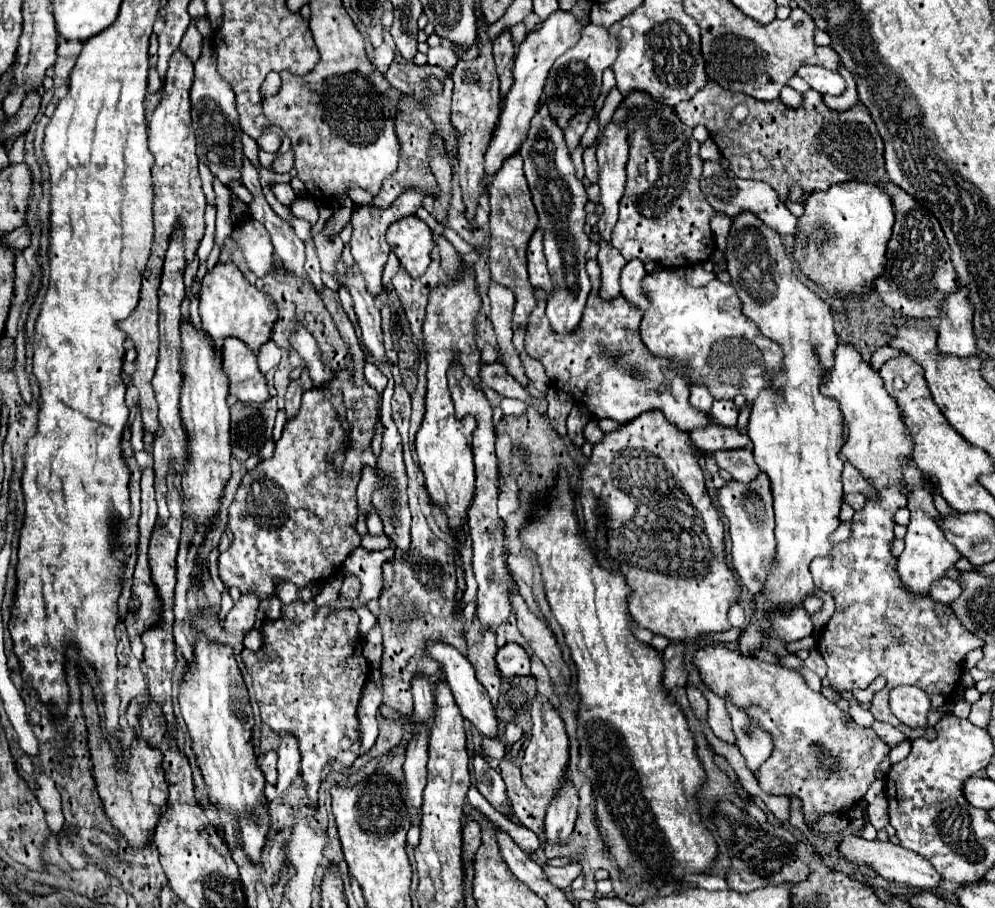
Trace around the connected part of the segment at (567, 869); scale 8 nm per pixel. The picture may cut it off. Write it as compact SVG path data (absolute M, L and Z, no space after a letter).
M566 864L562 868L554 868L554 866L546 866L546 876L550 880L550 884L554 884L556 888L566 890L578 876L580 876L580 866L578 864Z

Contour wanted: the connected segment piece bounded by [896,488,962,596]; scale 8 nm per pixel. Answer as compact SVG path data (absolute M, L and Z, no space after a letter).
M914 488L914 496L908 498L908 510L910 510L910 524L908 524L908 534L904 538L906 548L898 558L896 570L902 586L912 594L912 596L928 596L930 588L934 582L946 576L950 568L956 566L956 562L962 558L962 554L950 544L942 530L938 528L938 510L932 504L932 494L928 488Z

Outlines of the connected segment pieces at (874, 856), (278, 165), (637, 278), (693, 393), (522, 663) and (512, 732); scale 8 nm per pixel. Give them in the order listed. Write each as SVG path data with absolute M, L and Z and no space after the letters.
M844 836L842 842L840 842L838 852L850 864L872 868L880 876L884 876L886 880L908 884L908 886L912 886L914 890L920 890L920 892L938 892L938 884L942 882L942 878L938 876L938 872L934 872L934 866L930 862L926 862L926 858L922 858L916 852L910 852L902 846L896 846L892 842L880 842L880 840L868 842L860 836Z
M286 152L280 158L276 158L270 168L274 172L288 172L288 170L292 170L292 164L294 164L294 156L292 156L292 152Z
M630 260L624 268L622 268L622 276L620 276L620 284L622 284L622 296L634 304L634 308L638 308L642 314L650 308L650 300L644 296L642 290L642 280L646 278L646 270L644 264L640 260Z
M692 386L690 388L690 406L692 408L696 408L700 412L708 412L712 402L714 402L714 398L704 386Z
M506 644L496 654L496 664L502 678L510 676L526 676L530 674L528 654L518 644Z
M510 722L510 724L506 726L506 730L504 730L504 742L506 742L508 746L512 746L514 742L520 740L520 736L522 736L522 728L520 728L518 724Z

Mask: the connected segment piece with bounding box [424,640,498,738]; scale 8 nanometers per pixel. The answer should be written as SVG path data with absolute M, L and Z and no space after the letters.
M428 640L424 652L426 652L426 656L430 656L432 660L436 660L440 664L440 672L444 674L444 682L450 686L462 716L466 720L470 720L478 728L478 732L482 732L490 738L496 738L498 736L498 720L494 716L486 688L482 688L482 684L476 680L476 672L474 672L474 666L470 664L470 660L462 652L458 652L454 646L448 646L448 644L436 642L436 640Z

